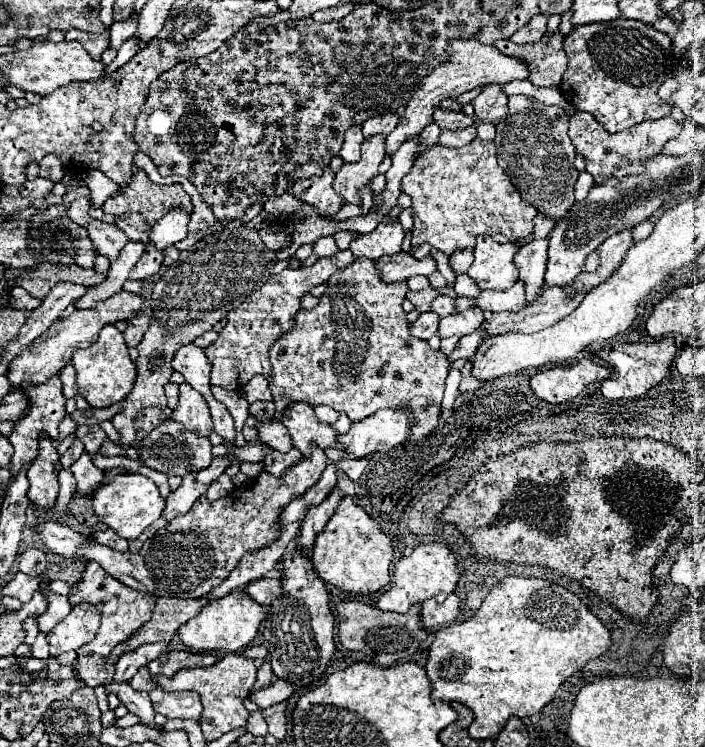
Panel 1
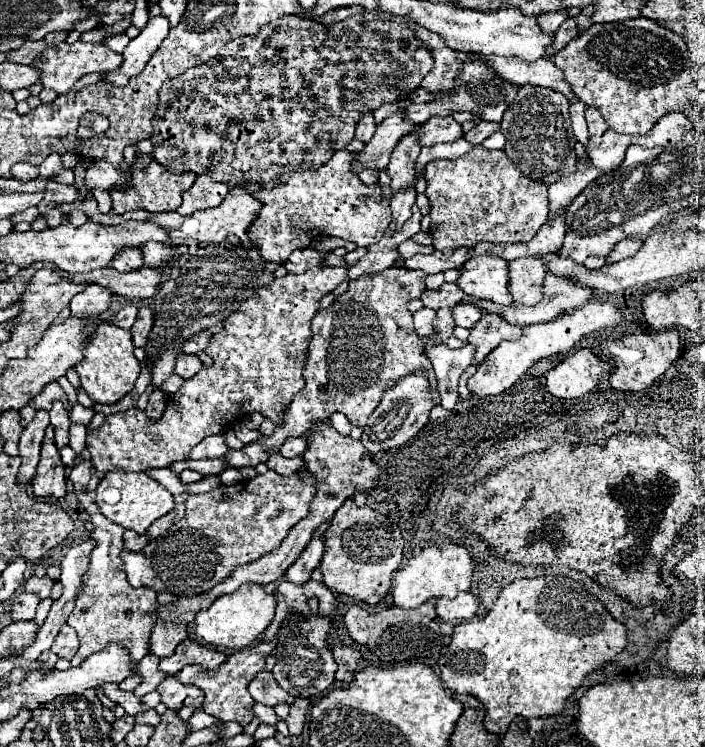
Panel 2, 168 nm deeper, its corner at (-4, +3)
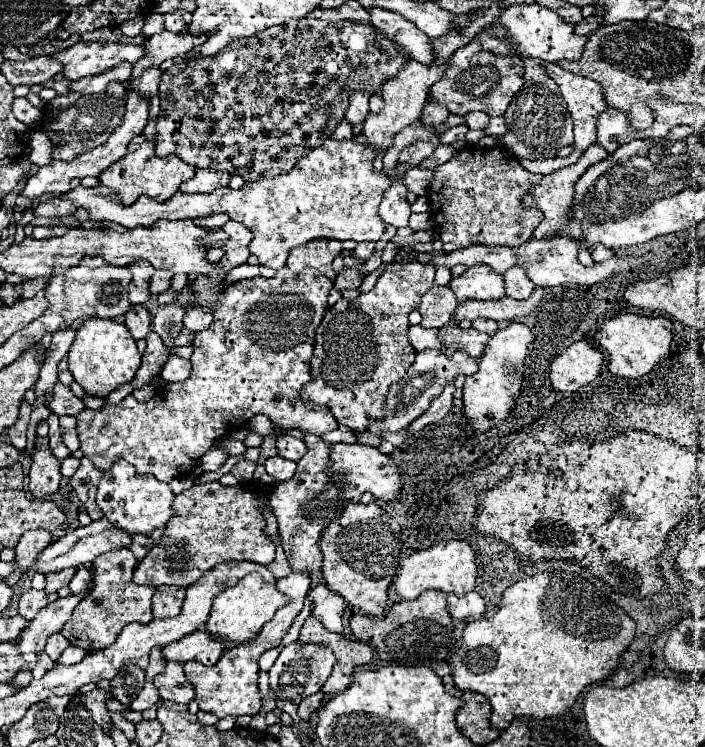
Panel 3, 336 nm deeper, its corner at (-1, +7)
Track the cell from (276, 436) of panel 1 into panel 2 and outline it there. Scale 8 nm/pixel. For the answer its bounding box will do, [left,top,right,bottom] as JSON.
[279,437,307,457]

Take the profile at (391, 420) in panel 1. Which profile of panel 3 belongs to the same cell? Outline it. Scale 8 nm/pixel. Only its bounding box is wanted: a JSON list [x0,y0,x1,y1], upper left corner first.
[368,351,478,435]

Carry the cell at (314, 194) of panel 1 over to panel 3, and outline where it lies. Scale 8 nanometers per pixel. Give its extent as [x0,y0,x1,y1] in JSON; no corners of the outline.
[58,139,390,269]

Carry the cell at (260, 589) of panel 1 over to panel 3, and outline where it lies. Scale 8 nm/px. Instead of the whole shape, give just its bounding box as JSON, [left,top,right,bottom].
[308,583,348,633]

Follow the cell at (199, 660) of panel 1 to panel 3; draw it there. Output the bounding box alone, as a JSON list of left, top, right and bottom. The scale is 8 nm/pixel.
[162,631,224,665]

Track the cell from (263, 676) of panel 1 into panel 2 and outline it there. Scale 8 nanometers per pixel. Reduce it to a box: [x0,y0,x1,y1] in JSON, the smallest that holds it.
[249,671,295,705]

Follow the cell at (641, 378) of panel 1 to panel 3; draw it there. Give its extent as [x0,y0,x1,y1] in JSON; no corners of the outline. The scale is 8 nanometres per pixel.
[596,313,672,379]

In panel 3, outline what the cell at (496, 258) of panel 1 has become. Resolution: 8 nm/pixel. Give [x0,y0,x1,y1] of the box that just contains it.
[448,265,506,301]

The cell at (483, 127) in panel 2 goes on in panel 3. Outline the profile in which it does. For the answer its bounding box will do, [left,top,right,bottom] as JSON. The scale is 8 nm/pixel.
[484,117,506,137]

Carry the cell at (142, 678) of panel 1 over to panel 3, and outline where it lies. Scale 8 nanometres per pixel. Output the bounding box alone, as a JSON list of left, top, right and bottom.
[146,647,164,681]

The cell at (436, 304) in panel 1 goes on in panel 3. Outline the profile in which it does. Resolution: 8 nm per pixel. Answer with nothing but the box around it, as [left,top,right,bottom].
[472,319,500,333]

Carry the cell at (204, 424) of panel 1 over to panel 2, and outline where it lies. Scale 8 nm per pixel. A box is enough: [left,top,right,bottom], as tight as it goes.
[87,247,367,473]

